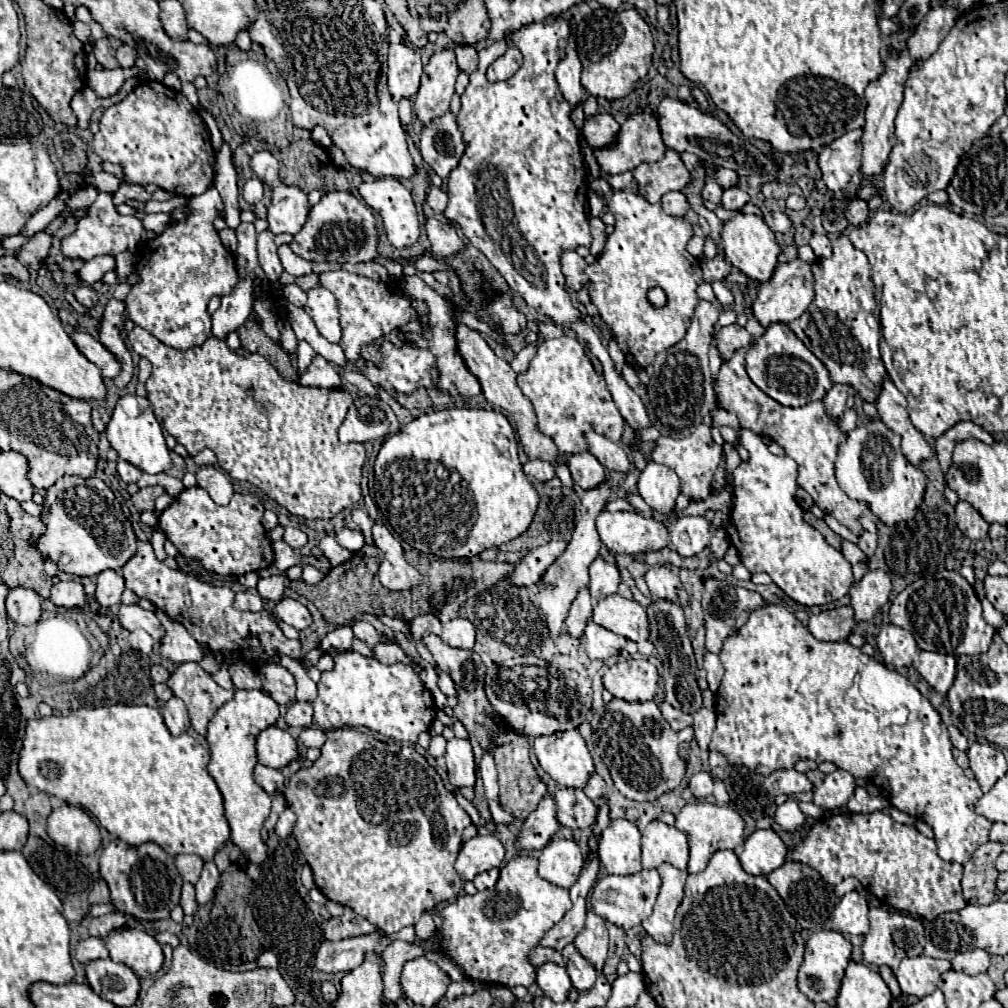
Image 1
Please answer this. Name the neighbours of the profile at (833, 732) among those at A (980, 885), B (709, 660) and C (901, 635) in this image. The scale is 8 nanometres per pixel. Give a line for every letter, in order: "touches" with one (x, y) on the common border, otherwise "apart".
A: touches (974, 852)
B: touches (722, 673)
C: touches (890, 667)

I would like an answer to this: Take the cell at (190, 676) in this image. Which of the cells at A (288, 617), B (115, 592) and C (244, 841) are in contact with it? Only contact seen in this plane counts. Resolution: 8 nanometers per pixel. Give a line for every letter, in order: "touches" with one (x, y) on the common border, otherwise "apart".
A: apart
B: apart
C: touches (214, 713)

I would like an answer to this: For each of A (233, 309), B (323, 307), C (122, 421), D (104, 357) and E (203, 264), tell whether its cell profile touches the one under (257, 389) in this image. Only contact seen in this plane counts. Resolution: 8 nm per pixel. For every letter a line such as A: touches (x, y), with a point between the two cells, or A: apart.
A: touches (218, 337)
B: apart
C: touches (154, 413)
D: apart
E: touches (168, 344)

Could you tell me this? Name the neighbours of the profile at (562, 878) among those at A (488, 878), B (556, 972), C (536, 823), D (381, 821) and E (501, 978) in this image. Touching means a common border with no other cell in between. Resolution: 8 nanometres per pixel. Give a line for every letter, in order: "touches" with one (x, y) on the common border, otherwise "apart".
A: apart
B: apart
C: touches (546, 843)
D: apart
E: touches (547, 880)

